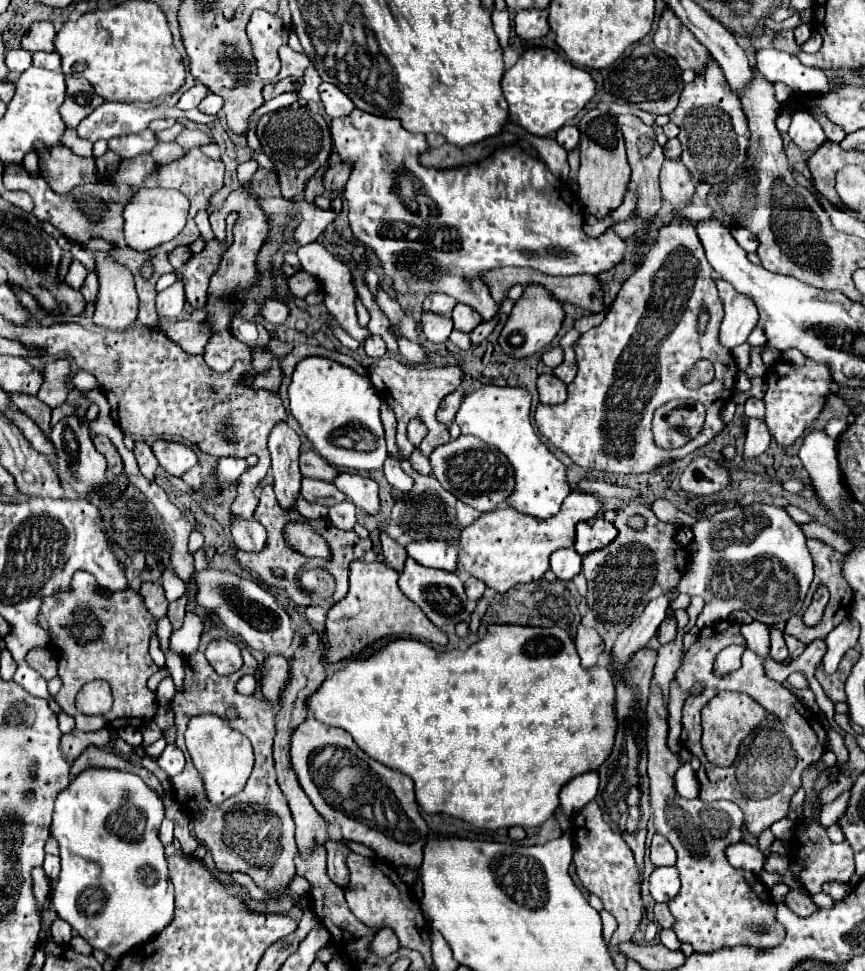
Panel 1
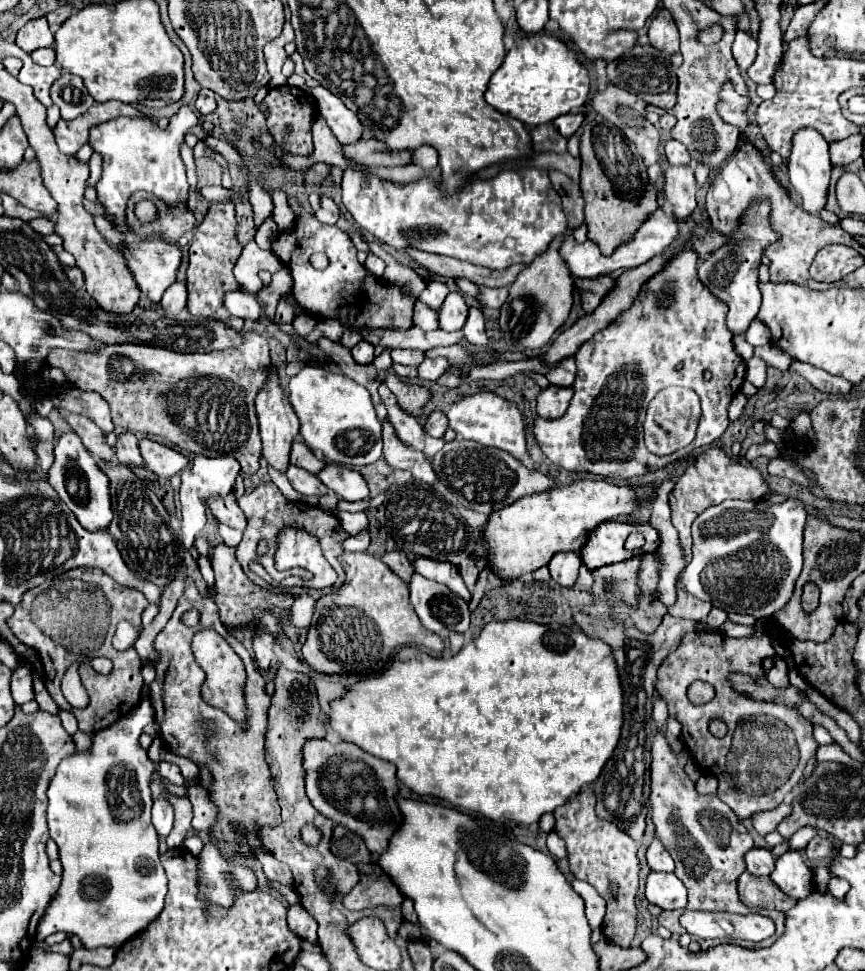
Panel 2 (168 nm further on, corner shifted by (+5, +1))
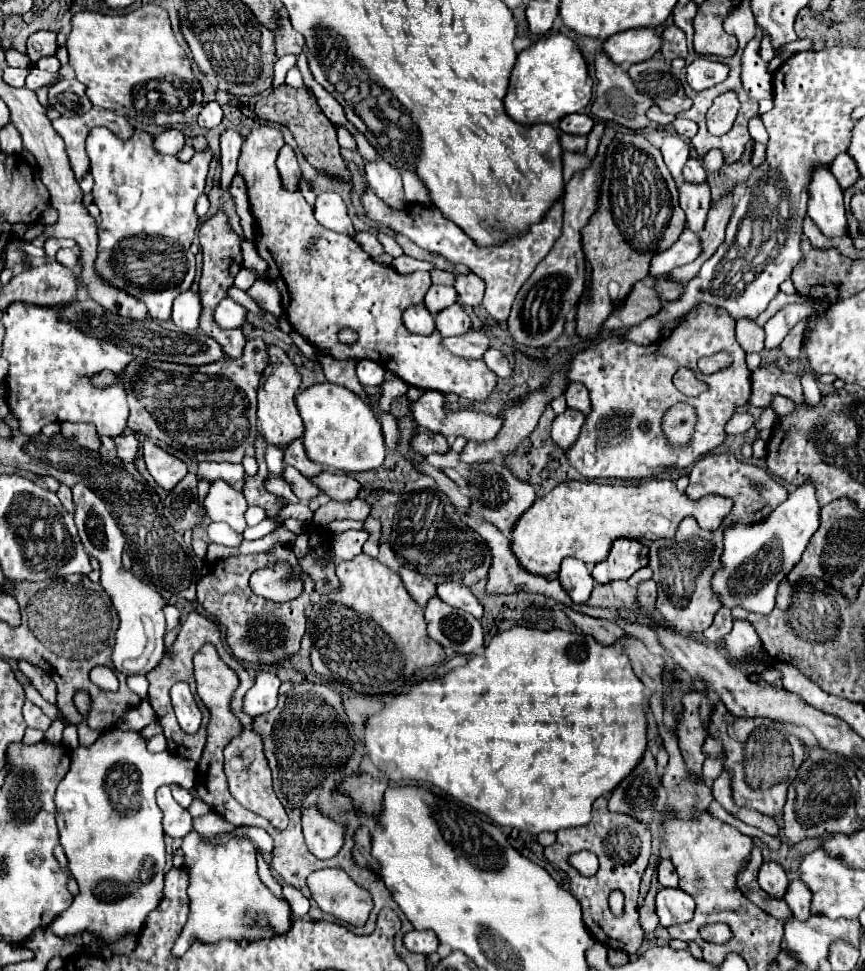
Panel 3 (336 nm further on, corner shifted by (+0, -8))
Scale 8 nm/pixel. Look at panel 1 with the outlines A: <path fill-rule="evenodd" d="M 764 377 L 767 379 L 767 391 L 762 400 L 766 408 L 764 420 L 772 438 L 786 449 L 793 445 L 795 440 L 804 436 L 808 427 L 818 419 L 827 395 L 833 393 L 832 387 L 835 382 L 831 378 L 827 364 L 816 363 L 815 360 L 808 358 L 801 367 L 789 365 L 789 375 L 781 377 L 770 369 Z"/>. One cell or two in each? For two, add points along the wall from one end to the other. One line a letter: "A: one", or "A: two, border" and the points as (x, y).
A: one

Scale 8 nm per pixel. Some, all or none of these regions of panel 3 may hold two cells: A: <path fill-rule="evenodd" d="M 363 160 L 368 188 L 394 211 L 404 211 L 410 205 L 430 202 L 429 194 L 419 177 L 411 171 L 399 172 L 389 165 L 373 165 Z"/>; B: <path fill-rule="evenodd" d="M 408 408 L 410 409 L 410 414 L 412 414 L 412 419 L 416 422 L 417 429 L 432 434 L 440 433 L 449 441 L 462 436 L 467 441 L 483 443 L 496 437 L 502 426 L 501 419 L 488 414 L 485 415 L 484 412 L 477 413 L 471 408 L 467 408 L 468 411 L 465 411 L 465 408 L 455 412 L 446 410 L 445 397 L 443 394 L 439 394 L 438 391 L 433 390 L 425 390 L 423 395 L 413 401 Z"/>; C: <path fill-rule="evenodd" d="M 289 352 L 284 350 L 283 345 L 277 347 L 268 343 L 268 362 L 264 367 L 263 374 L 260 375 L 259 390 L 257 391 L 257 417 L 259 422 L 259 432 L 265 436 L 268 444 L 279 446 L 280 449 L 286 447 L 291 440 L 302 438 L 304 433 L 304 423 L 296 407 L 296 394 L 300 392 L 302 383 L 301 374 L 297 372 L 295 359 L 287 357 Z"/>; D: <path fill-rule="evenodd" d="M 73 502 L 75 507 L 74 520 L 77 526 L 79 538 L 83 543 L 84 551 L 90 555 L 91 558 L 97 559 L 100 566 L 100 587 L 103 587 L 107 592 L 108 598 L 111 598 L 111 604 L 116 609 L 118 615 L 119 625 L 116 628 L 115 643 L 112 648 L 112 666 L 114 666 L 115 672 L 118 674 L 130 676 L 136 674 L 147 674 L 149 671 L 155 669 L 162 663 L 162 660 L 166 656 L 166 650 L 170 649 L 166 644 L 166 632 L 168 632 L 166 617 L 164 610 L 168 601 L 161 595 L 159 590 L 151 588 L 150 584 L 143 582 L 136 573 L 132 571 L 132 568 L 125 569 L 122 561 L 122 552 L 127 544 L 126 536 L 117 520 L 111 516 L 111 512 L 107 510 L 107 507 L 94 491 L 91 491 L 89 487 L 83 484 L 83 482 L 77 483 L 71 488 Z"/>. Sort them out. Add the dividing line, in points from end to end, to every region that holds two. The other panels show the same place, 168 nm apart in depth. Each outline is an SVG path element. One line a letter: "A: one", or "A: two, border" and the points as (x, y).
A: two, border (402, 172), (403, 196), (408, 203)
B: one
C: one
D: one

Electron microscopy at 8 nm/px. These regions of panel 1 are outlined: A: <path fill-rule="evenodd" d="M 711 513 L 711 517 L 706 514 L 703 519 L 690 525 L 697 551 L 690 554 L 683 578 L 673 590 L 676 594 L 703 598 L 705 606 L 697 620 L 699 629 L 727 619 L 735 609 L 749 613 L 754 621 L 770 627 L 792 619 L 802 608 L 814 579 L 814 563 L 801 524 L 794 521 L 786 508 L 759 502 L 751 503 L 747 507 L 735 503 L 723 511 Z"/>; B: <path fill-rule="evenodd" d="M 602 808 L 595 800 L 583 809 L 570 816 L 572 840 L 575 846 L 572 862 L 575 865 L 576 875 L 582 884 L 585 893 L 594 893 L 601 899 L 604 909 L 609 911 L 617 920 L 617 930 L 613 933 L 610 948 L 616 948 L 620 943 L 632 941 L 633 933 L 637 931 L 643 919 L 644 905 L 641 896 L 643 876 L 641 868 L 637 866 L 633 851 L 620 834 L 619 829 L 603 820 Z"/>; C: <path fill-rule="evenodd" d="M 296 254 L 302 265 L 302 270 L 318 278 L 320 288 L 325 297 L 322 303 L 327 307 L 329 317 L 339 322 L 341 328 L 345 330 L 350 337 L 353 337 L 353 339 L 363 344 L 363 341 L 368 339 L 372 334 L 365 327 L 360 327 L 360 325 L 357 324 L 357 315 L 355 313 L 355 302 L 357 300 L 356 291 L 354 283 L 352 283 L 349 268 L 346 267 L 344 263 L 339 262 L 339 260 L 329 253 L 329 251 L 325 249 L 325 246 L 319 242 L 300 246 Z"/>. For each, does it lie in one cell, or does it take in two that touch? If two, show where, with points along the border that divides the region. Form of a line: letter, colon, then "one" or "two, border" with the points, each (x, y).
A: one
B: one
C: one

